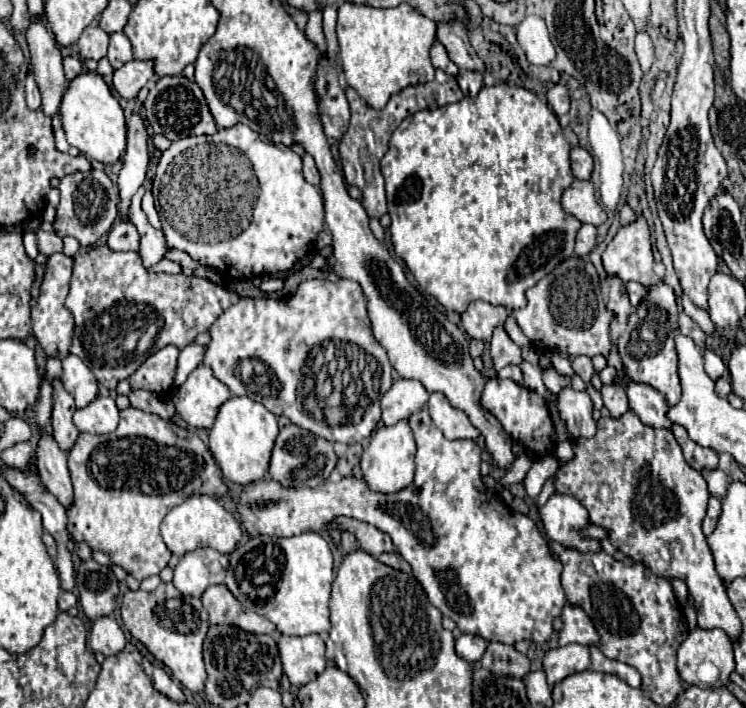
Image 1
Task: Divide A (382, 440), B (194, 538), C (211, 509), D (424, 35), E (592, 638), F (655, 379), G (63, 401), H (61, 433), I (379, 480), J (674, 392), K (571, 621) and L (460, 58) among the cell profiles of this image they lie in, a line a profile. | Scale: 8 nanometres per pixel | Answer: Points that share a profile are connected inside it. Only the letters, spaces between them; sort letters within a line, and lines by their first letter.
A I
B C
D
E K
F J
G H
L

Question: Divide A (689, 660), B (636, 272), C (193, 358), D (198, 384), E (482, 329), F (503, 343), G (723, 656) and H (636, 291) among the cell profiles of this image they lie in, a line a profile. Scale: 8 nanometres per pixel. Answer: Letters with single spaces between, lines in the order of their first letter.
A G
B
C
D
E
F
H

